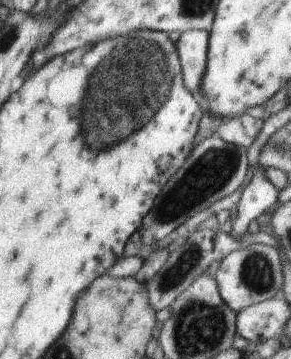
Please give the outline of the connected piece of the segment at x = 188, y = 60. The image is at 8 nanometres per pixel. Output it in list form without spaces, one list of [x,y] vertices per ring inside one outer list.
[[[188,30],[182,33],[176,43],[185,86],[196,96],[200,96],[199,85],[206,69],[209,46],[209,32]]]

